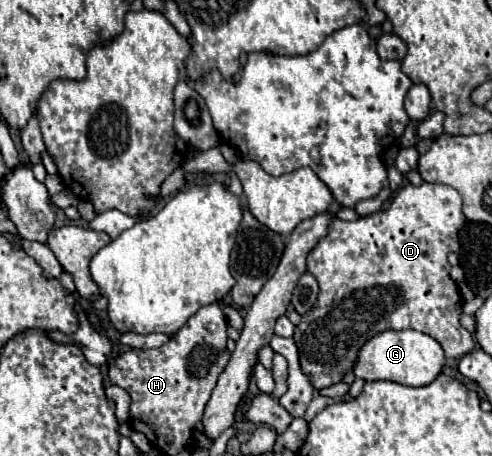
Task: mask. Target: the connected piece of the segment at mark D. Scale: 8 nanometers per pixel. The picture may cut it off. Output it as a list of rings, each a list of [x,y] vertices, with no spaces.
[[[406,184],[396,196],[394,200],[390,202],[388,210],[380,210],[380,212],[374,212],[370,216],[364,216],[364,218],[358,218],[354,222],[344,222],[344,220],[338,220],[334,218],[332,224],[328,226],[328,236],[324,236],[324,240],[318,240],[316,248],[312,248],[312,252],[308,252],[308,272],[318,280],[320,284],[320,294],[318,294],[318,300],[314,304],[312,310],[308,310],[304,316],[302,316],[302,322],[296,326],[294,330],[294,340],[296,340],[296,348],[300,348],[300,368],[304,368],[304,372],[308,372],[308,376],[312,376],[312,386],[320,392],[322,388],[328,388],[332,384],[338,384],[342,382],[342,378],[352,372],[354,364],[356,364],[356,356],[360,352],[360,348],[376,334],[384,332],[384,330],[418,330],[418,332],[424,332],[428,336],[432,336],[444,350],[446,358],[460,358],[464,354],[468,354],[472,348],[474,348],[474,340],[470,336],[468,330],[464,330],[460,326],[460,314],[462,314],[462,298],[460,298],[460,292],[458,292],[458,286],[456,282],[450,278],[450,264],[448,264],[448,254],[450,252],[458,252],[461,250],[460,242],[458,242],[458,232],[462,230],[466,218],[462,214],[462,198],[460,194],[450,188],[450,186],[444,186],[444,184],[420,184],[420,186],[414,186],[414,184]]]

